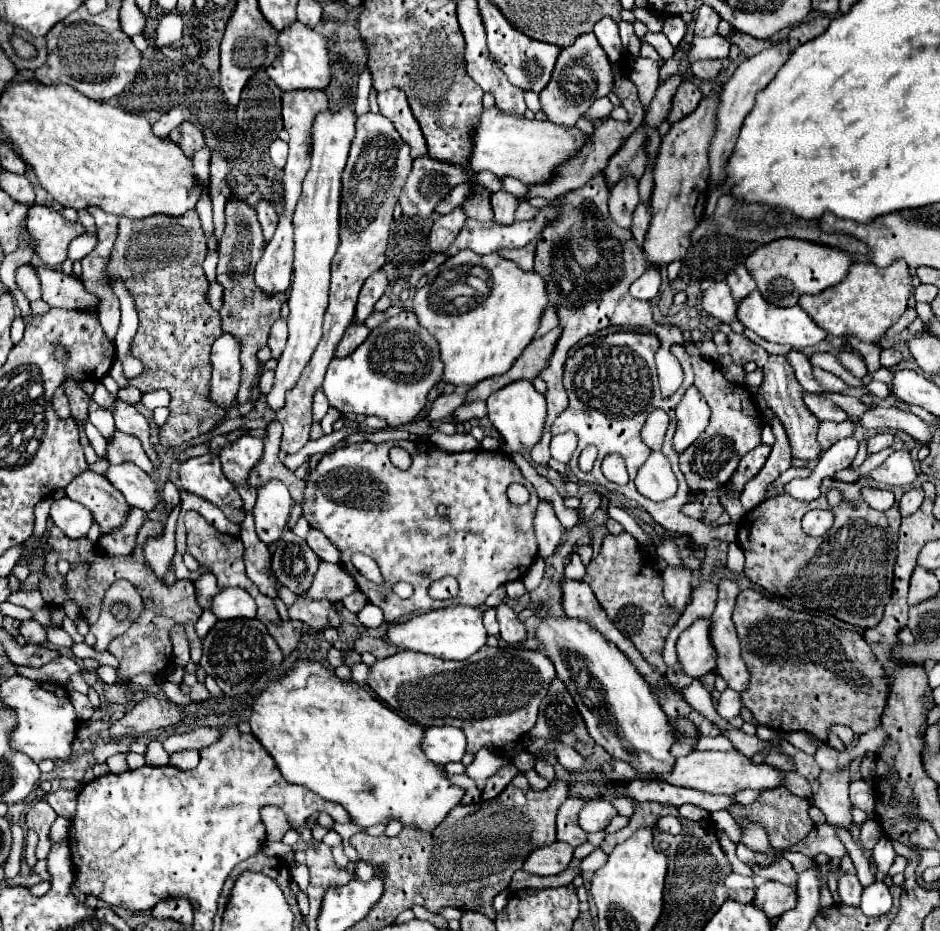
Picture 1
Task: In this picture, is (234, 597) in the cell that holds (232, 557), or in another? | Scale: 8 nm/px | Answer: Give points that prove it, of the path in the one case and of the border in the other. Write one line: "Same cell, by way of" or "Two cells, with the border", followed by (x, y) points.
Two cells, with the border (219, 589), (240, 587), (247, 590), (257, 604), (257, 617)

